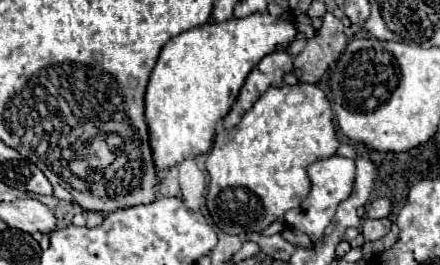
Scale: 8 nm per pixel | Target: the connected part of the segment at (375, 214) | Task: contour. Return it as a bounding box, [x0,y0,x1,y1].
[368,199,390,219]

